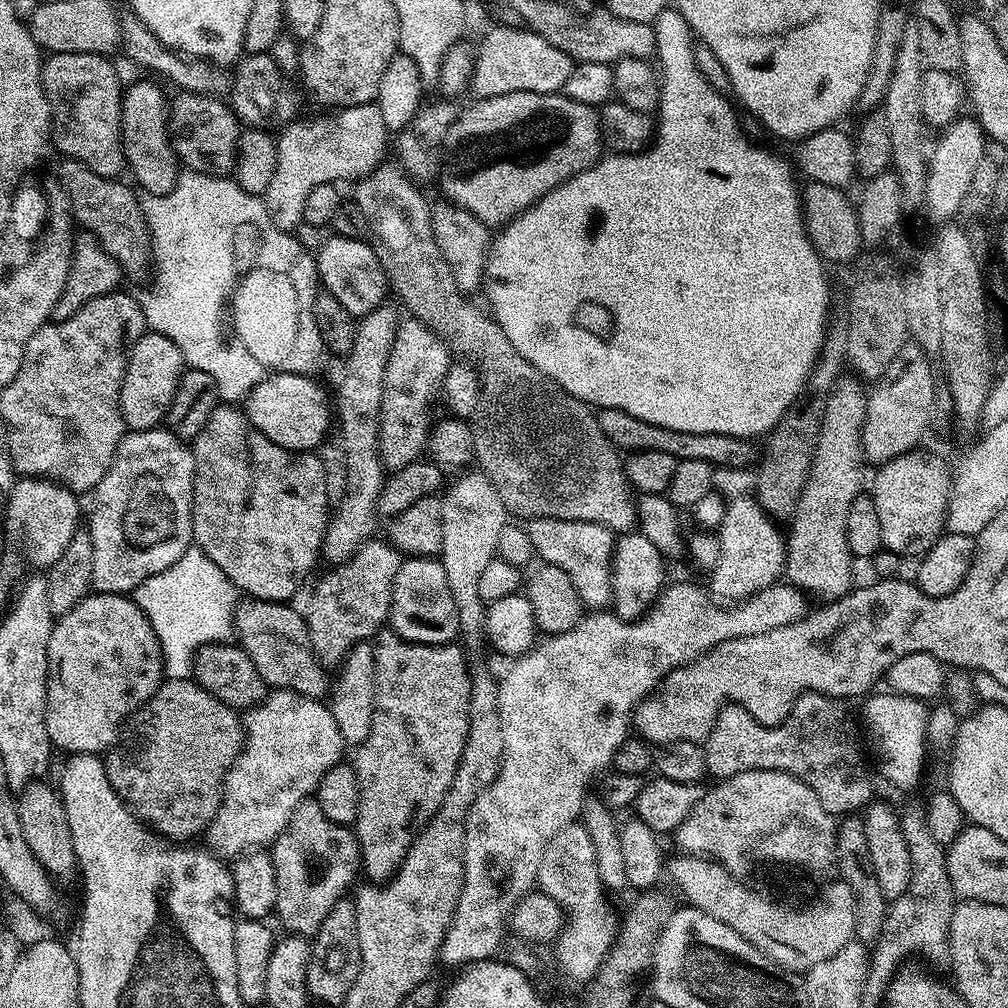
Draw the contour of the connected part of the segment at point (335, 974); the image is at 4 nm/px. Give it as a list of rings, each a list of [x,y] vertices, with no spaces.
[[[345,898],[334,902],[330,914],[326,914],[322,926],[318,926],[316,935],[311,937],[312,953],[306,970],[306,986],[309,997],[320,1004],[339,1006],[350,994],[350,986],[360,973],[360,947],[358,946],[358,922],[356,905]]]

